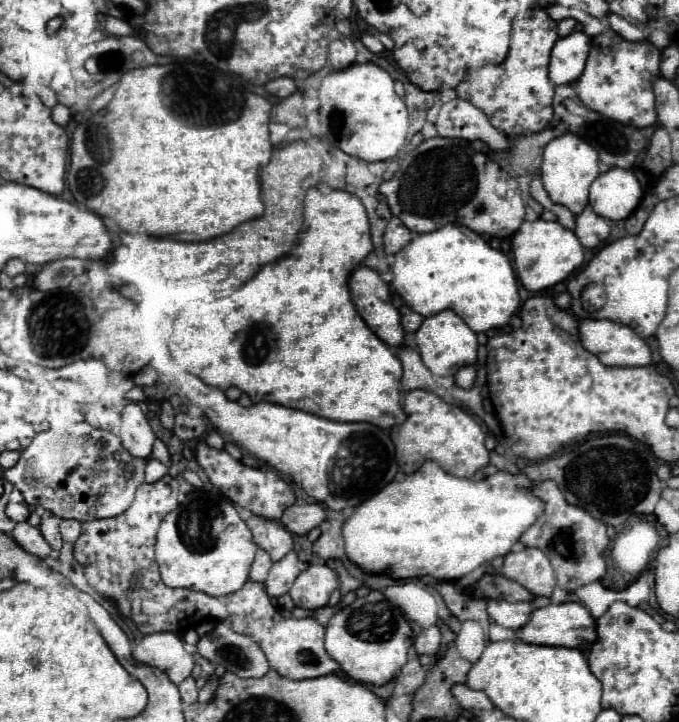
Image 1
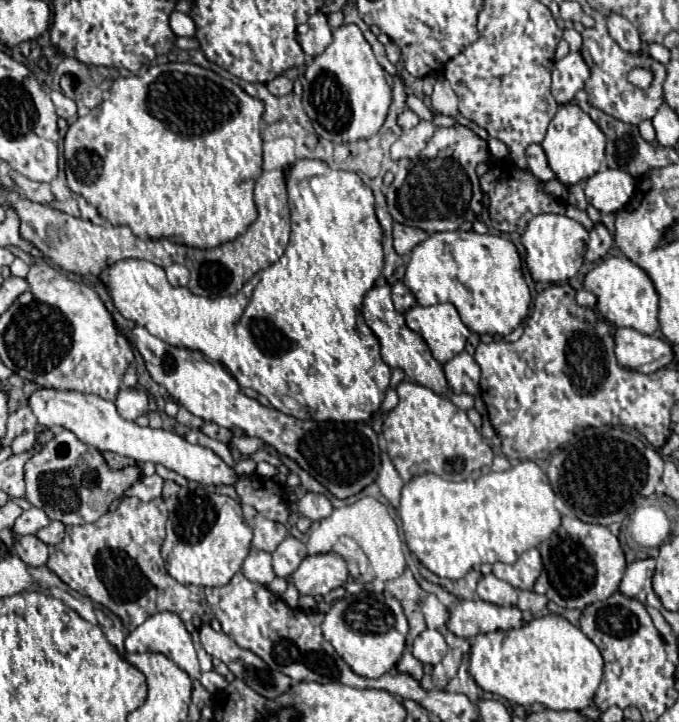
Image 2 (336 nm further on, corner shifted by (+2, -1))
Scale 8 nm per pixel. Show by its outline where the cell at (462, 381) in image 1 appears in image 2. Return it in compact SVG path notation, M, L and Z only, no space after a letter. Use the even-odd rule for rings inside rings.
M467 351L457 353L443 365L443 369L451 393L469 393L473 397L479 395L479 365Z

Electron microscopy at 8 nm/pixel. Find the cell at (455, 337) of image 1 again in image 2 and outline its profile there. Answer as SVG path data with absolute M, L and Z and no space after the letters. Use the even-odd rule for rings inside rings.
M437 303L431 307L415 305L405 311L405 323L427 341L439 363L447 363L451 357L461 353L471 335L451 303Z

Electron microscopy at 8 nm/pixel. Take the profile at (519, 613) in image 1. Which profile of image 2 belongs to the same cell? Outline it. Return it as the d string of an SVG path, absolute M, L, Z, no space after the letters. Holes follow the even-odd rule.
M493 573L481 577L481 581L477 585L477 595L479 595L479 599L493 603L493 605L503 605L503 607L517 605L517 589L505 581L497 579Z

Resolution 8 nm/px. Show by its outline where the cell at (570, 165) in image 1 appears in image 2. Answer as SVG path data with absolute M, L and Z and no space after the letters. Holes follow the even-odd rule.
M573 103L559 105L555 117L547 127L547 135L541 147L549 159L549 167L563 185L587 181L599 171L601 161L605 159L605 135L601 127L579 105Z

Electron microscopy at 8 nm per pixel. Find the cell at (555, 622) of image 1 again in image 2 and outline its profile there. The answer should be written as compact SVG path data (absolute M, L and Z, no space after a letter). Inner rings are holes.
M481 599L457 601L449 611L447 627L457 637L473 637L497 629L513 629L525 623L523 613L517 607L499 607Z

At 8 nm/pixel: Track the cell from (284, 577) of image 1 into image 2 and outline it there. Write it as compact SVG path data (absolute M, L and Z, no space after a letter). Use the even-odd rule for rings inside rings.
M287 535L279 543L275 553L271 553L271 555L273 555L275 573L279 577L289 577L301 565L301 561L307 557L307 547L293 535Z

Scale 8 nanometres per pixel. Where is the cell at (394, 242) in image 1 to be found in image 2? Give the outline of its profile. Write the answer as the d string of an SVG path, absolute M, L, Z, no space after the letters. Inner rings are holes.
M393 223L393 239L395 239L395 251L399 255L409 253L415 245L427 239L427 233L417 227L407 227L401 223Z

